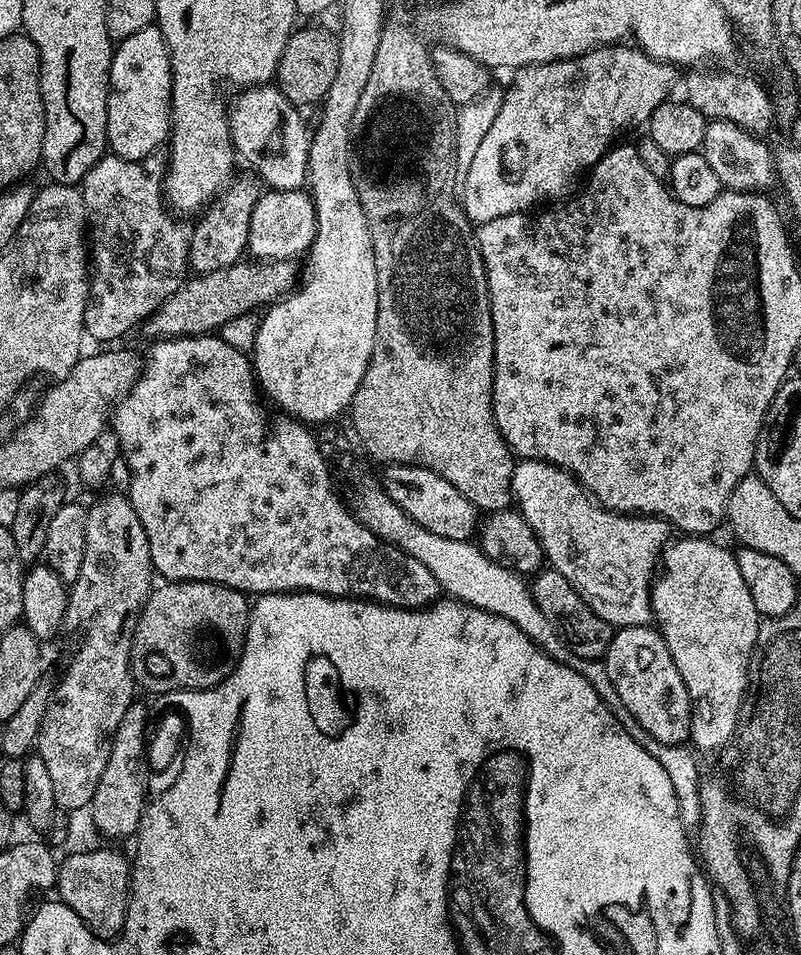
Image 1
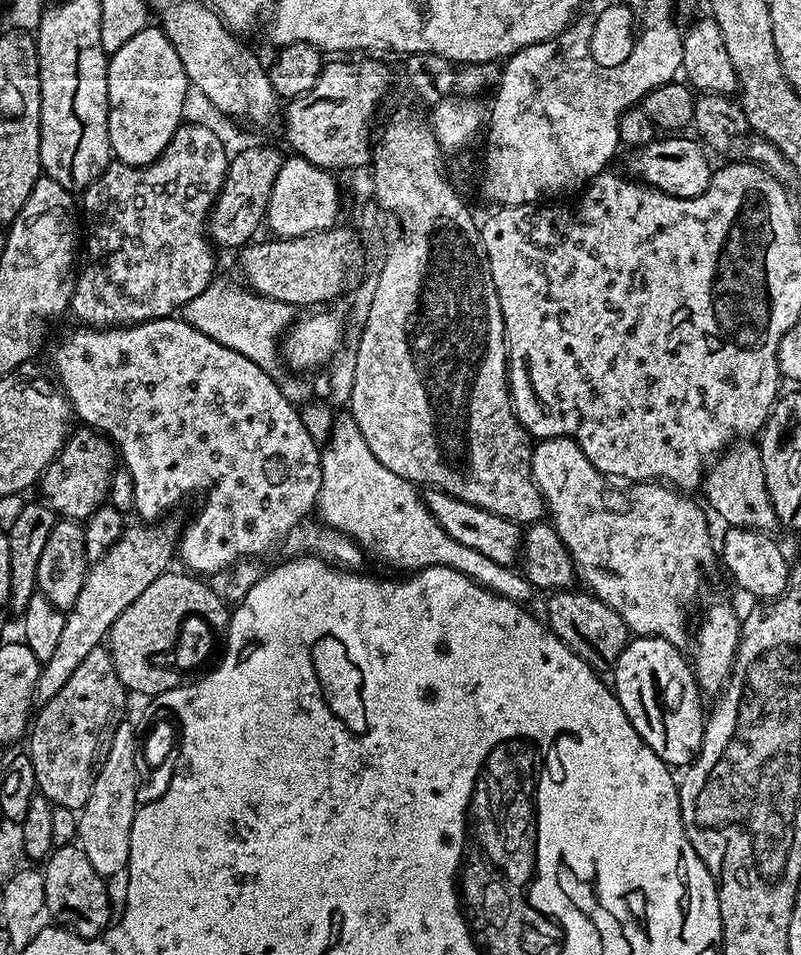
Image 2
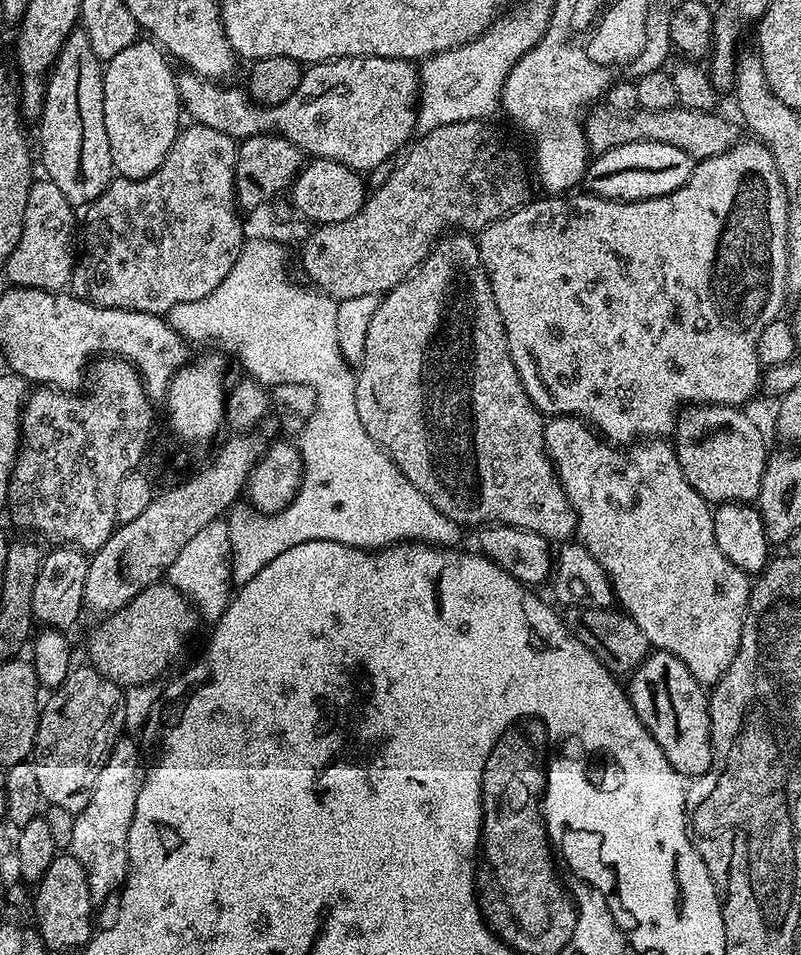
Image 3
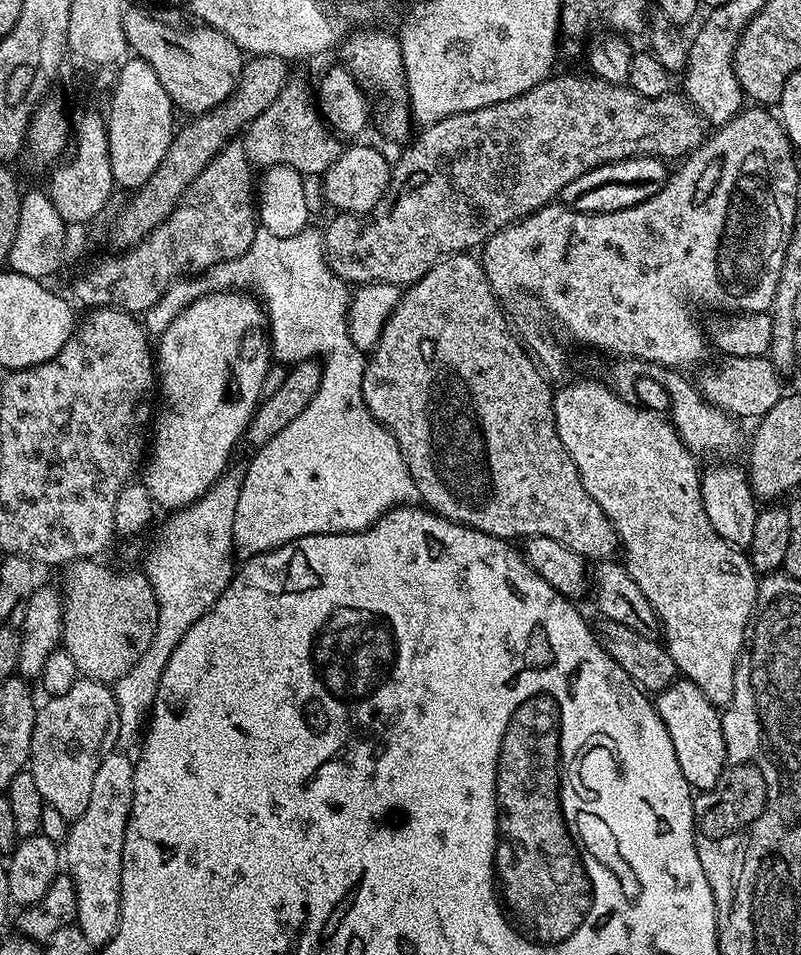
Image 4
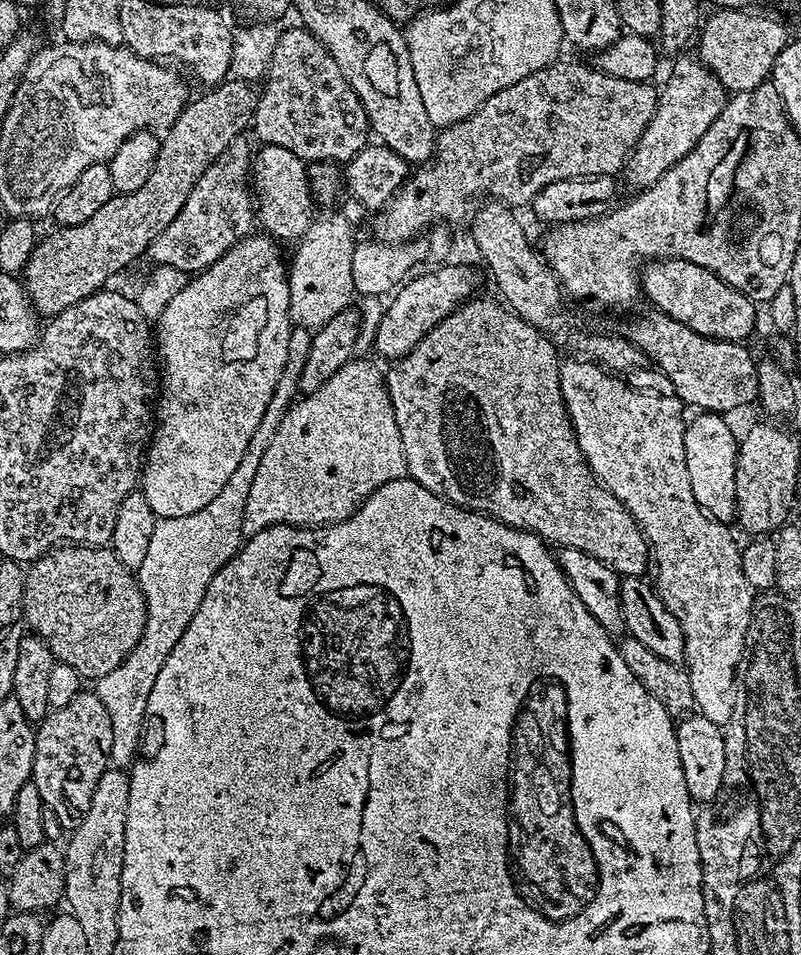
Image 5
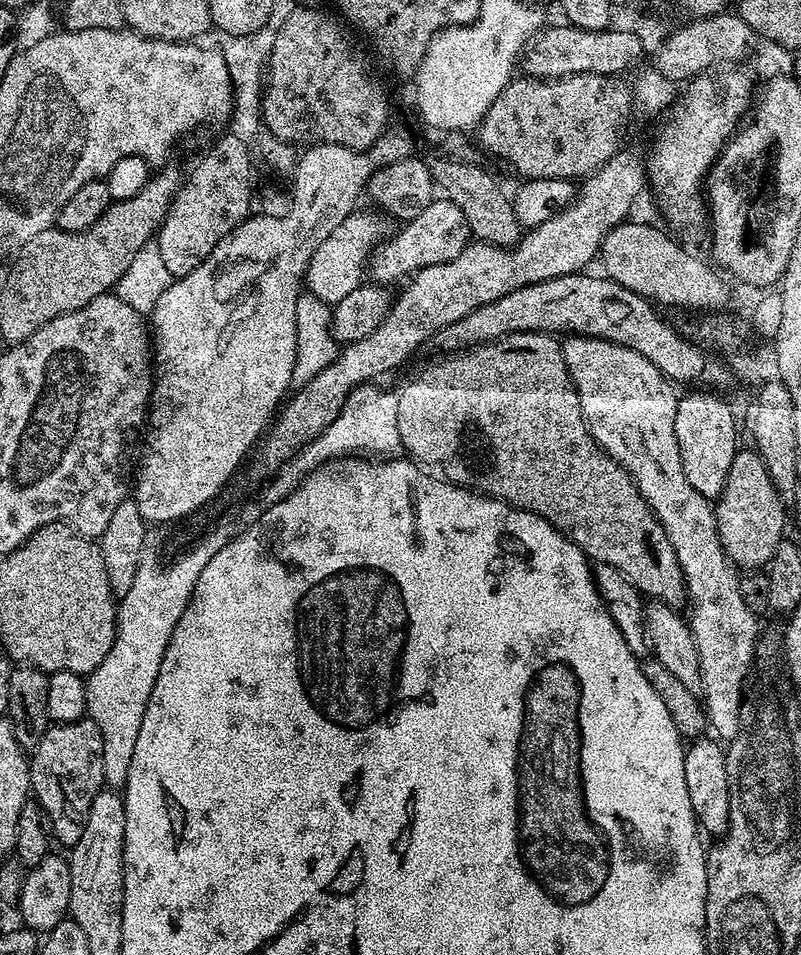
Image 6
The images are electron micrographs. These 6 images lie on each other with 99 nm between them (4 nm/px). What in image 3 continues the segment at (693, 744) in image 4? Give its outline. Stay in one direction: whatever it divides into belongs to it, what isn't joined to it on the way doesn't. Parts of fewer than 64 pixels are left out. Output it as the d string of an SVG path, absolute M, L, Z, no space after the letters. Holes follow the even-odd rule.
M653 651L626 684L628 700L662 754L684 778L697 778L712 764L712 723L708 717L709 693L681 660L669 652Z

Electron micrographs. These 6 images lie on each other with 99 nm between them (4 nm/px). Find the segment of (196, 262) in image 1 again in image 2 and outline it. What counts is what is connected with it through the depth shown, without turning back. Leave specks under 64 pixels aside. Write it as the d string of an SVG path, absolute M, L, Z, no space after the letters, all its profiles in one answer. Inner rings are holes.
M244 148L228 161L226 178L216 199L216 205L208 215L207 233L215 247L239 250L253 239L260 224L265 223L270 202L270 190L274 190L274 178L282 170L285 157L276 148Z

